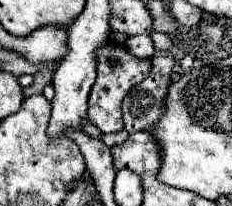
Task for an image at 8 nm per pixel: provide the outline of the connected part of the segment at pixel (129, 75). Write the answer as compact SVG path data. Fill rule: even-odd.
M107 42L101 50L97 50L97 80L89 94L89 120L103 132L117 132L123 128L121 120L121 102L127 96L127 92L139 84L151 68L151 60L139 60L125 52L123 46L117 46L113 42Z

